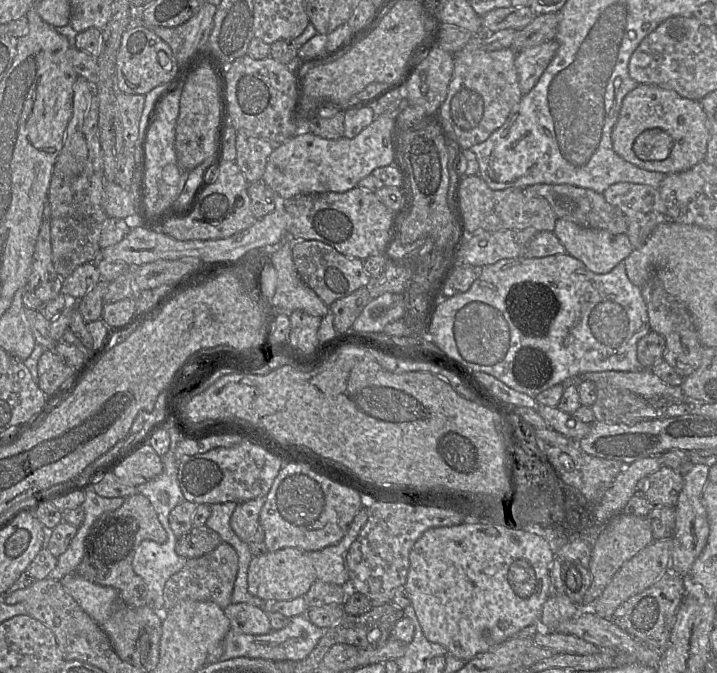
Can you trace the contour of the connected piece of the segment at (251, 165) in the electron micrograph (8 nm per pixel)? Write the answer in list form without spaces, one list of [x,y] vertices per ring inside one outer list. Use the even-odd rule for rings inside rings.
[[[245,129],[237,130],[235,163],[249,183],[262,180],[273,150],[274,145],[268,140],[252,135]]]

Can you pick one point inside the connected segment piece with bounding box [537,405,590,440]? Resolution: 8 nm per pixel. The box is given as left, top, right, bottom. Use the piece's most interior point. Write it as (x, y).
(567, 424)

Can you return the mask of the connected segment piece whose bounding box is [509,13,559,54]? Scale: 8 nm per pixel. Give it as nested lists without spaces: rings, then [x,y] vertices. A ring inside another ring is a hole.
[[[559,13],[536,16],[525,28],[516,31],[512,45],[515,53],[555,39],[559,24]]]

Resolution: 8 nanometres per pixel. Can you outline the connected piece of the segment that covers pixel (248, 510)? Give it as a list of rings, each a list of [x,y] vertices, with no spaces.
[[[257,497],[237,503],[230,518],[230,525],[236,535],[246,543],[253,542],[253,535],[259,523],[260,511],[265,503],[265,497]]]

